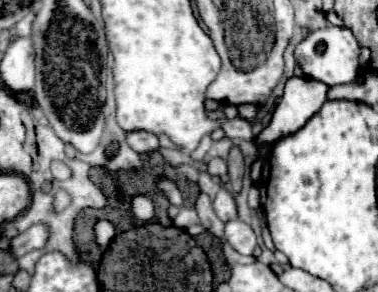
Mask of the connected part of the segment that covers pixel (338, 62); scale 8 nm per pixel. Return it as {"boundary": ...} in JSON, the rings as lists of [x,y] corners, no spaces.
{"boundary":[[[329,25],[325,29],[317,29],[309,33],[295,49],[295,59],[303,67],[303,73],[311,79],[317,79],[327,85],[351,83],[359,75],[359,43],[353,39],[353,33],[345,27]]]}

